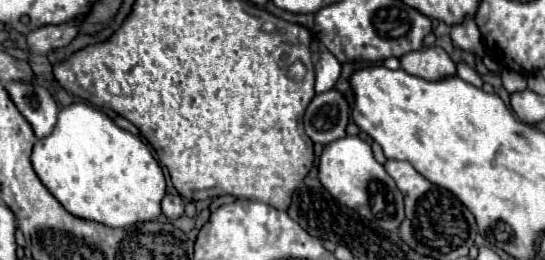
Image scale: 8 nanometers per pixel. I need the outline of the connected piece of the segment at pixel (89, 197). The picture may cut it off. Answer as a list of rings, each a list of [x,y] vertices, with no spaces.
[[[75,102],[59,112],[51,136],[37,140],[31,156],[33,168],[47,190],[77,218],[93,220],[111,228],[123,228],[137,222],[151,222],[161,216],[161,200],[165,196],[165,174],[153,158],[151,148],[135,134],[121,130],[107,114],[89,104]]]

